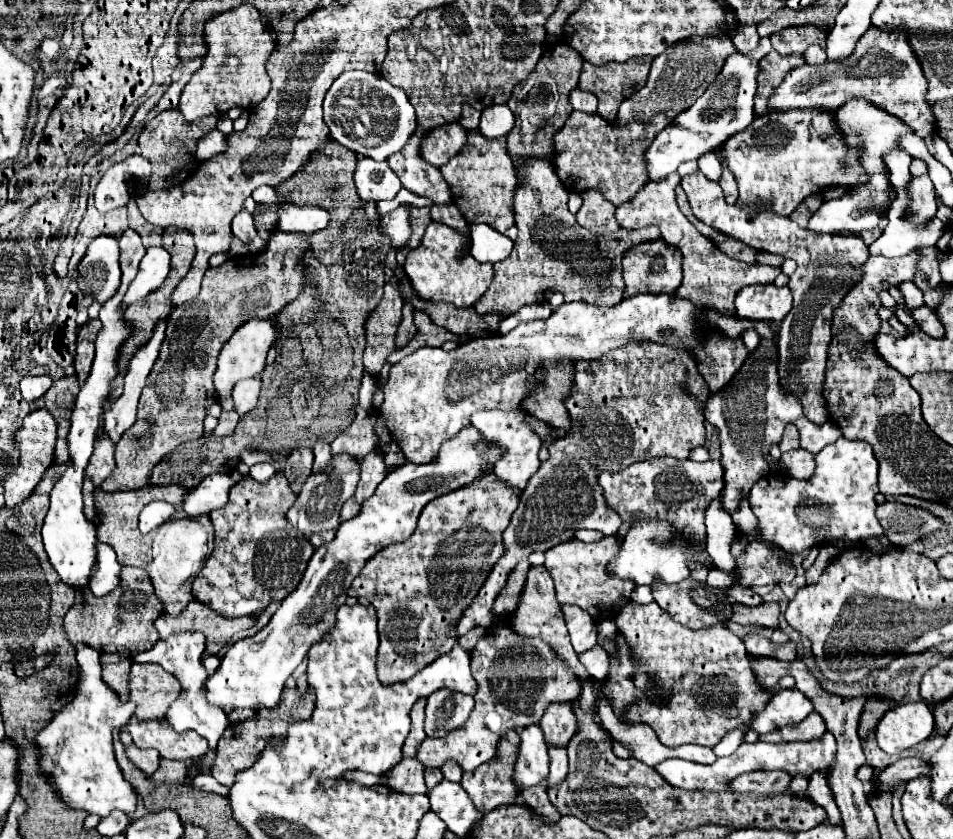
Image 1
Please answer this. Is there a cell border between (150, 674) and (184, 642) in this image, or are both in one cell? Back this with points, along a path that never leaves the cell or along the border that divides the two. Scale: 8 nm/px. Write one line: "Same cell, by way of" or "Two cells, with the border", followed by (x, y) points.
Two cells, with the border (134, 664), (158, 664), (158, 666), (163, 667), (167, 673), (174, 675), (181, 682), (181, 694), (173, 704), (170, 704), (165, 718)

